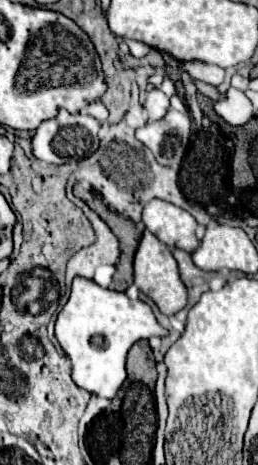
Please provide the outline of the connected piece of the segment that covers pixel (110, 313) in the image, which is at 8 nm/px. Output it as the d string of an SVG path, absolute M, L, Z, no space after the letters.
M75 277L69 301L55 323L55 337L73 363L71 377L75 385L105 399L113 399L121 389L127 377L125 357L133 343L155 335L163 337L167 331L159 325L153 309L145 301L133 301L125 293L103 289L83 277Z

